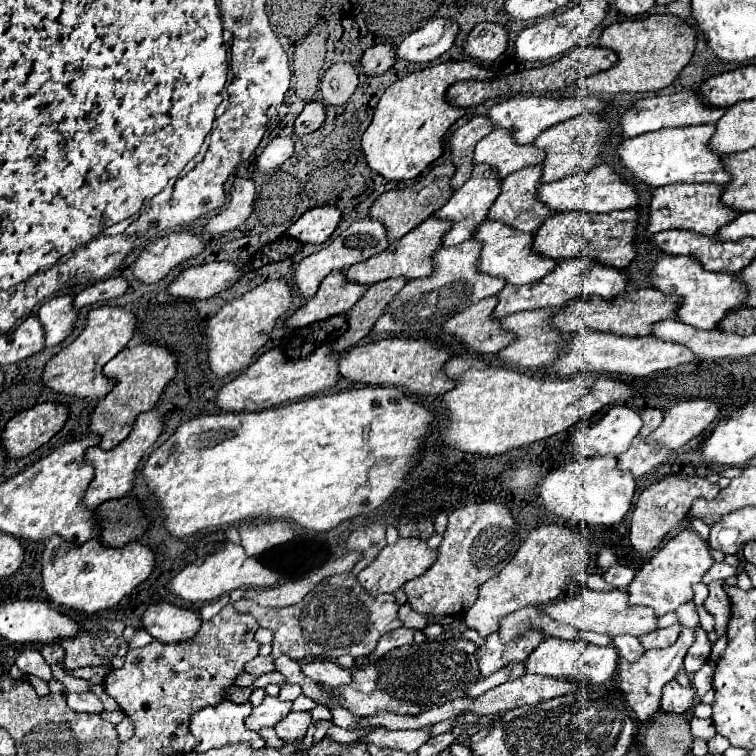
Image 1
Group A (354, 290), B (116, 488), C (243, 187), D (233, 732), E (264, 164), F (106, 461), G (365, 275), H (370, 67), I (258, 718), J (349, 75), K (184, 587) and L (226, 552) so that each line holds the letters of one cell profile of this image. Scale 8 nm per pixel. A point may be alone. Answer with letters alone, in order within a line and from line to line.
A
B F
C
D
E
G
H
I
J
K L

